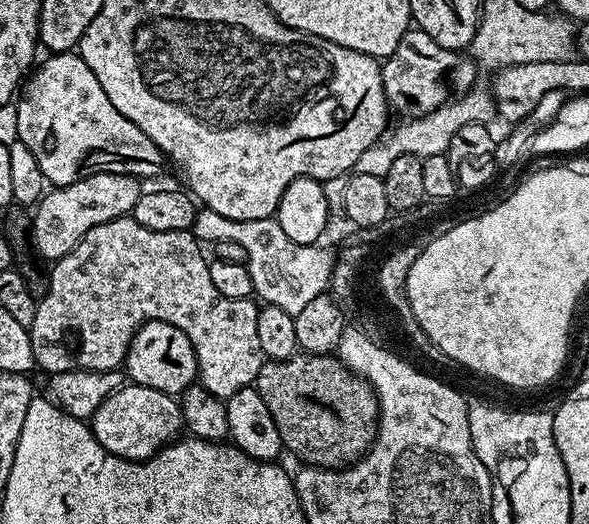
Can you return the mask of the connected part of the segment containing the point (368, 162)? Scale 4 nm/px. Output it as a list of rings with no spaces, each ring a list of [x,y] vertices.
[[[471,90],[469,93],[471,95],[466,95],[463,97],[459,103],[450,103],[451,101],[443,102],[441,105],[434,108],[426,115],[421,115],[419,119],[411,119],[409,121],[403,122],[403,127],[398,127],[393,131],[393,129],[387,130],[383,134],[381,139],[378,139],[372,145],[368,145],[368,149],[364,149],[364,153],[356,161],[353,173],[356,174],[367,174],[369,176],[382,178],[383,175],[388,173],[388,168],[394,164],[396,157],[404,157],[405,155],[411,155],[417,159],[423,160],[428,157],[436,157],[437,155],[445,155],[448,145],[452,141],[452,133],[456,133],[456,129],[461,129],[464,125],[469,123],[485,123],[489,124],[490,114],[493,116],[495,114],[496,108],[494,106],[494,100],[489,94],[486,95],[482,91]]]

